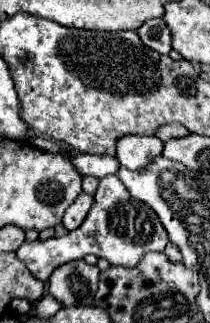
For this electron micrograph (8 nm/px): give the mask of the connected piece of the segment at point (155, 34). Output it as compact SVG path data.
M164 18L146 20L146 22L140 26L138 36L140 36L140 40L142 40L148 48L152 48L152 50L156 50L156 52L160 52L160 54L168 54L168 52L172 50L172 46L170 46L170 42L172 42L170 30L168 30Z

